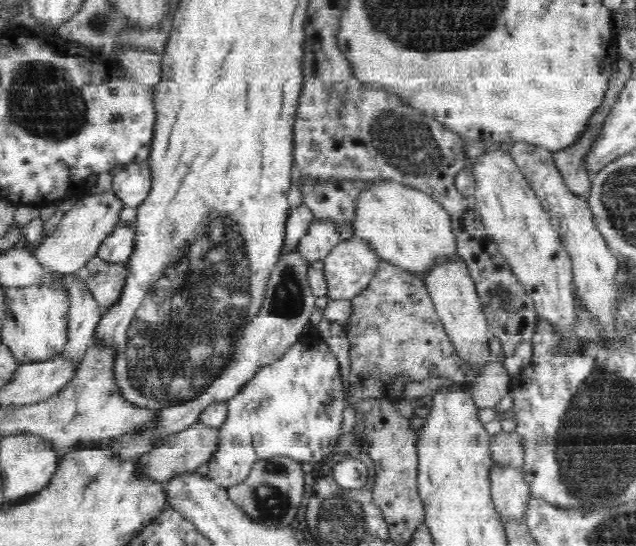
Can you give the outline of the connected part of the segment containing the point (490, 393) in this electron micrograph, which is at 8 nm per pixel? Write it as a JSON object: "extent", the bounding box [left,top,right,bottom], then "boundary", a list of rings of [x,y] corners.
{"extent":[469,359,508,408],"boundary":[[[491,359],[485,362],[479,375],[470,383],[469,392],[478,408],[493,408],[504,395],[508,396],[508,375],[503,364]]]}

